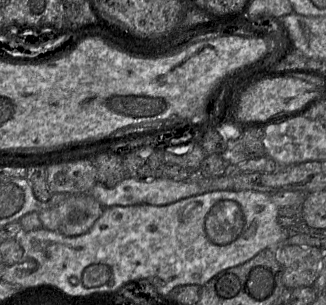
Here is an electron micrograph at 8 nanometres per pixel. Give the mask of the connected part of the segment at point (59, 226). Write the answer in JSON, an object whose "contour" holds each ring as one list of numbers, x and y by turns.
{"contour":[[74,194,38,213,43,228,73,237,87,233,103,211,104,207,91,195]]}

